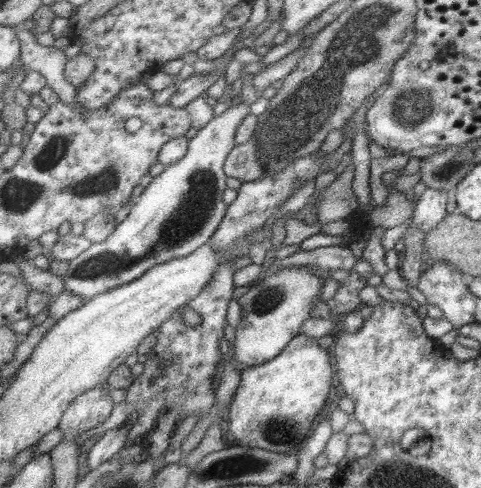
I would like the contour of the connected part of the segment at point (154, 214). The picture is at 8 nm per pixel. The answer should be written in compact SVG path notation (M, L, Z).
M238 102L230 106L218 116L213 118L197 133L188 140L187 152L173 165L165 167L159 176L153 178L136 202L131 206L128 216L105 238L103 243L92 243L87 251L78 258L69 261L69 268L63 274L65 290L71 291L85 300L89 300L96 294L104 293L109 289L135 281L149 270L149 268L161 262L167 262L173 258L182 258L189 255L193 250L204 246L225 215L227 206L223 204L223 190L226 189L225 174L222 170L225 157L235 146L233 135L235 129L241 123L241 119L249 113L249 104Z

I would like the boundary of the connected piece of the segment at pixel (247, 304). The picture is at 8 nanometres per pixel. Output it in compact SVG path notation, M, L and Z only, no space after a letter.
M304 266L298 268L281 268L256 285L249 286L249 290L238 298L241 308L240 322L235 328L232 354L234 359L244 369L247 366L257 366L271 360L285 348L301 328L301 324L310 318L309 310L316 300L323 286L323 279L311 271L305 271Z

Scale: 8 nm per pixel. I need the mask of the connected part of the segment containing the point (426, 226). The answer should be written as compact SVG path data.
M426 188L416 201L417 204L413 207L412 222L407 226L407 230L408 228L421 228L426 234L447 215L445 211L447 193Z

